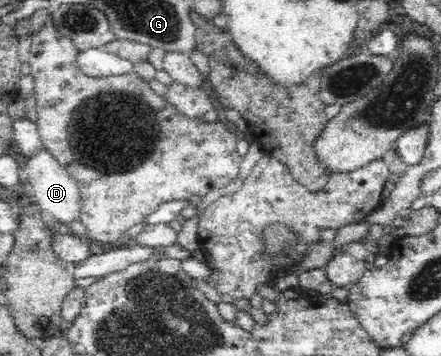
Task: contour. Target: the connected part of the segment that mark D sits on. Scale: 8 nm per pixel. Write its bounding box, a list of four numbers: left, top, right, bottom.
[24,148,81,226]

